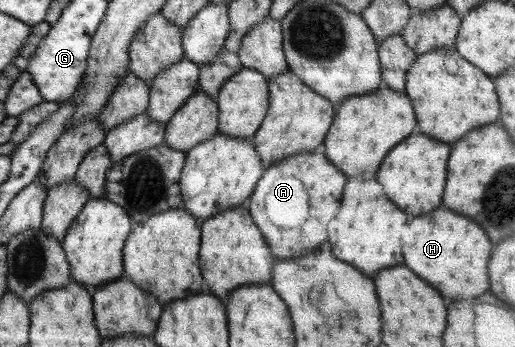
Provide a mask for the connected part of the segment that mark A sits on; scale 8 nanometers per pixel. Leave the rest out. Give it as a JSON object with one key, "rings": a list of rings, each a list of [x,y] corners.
{"rings":[[[321,150],[294,153],[263,169],[245,207],[270,252],[276,258],[294,258],[326,240],[326,222],[338,212],[345,184],[346,175],[338,172]]]}

